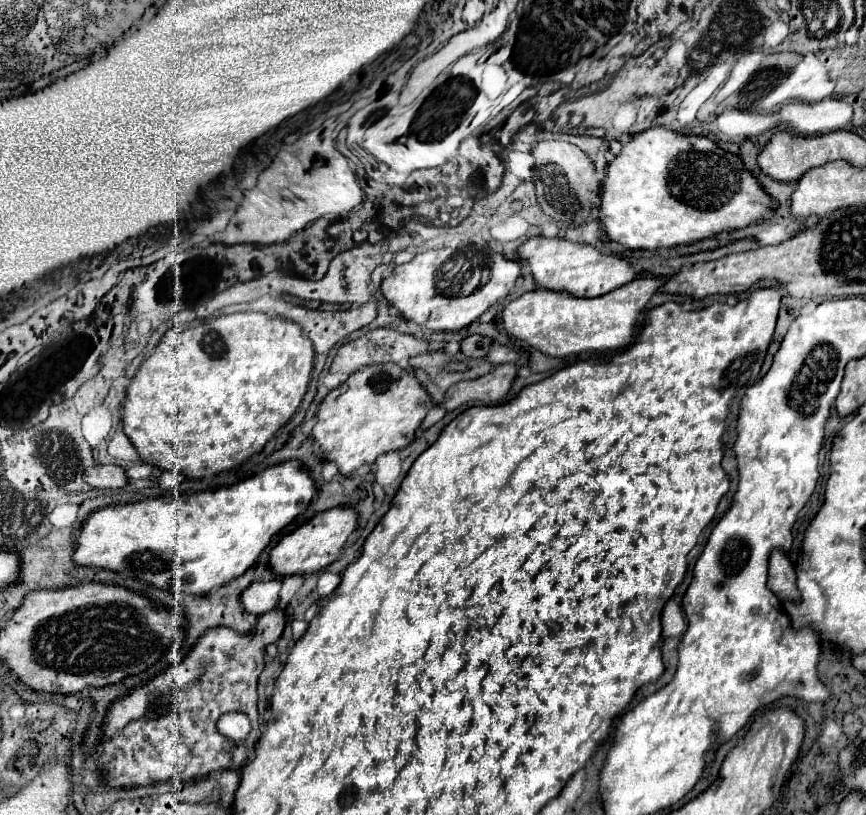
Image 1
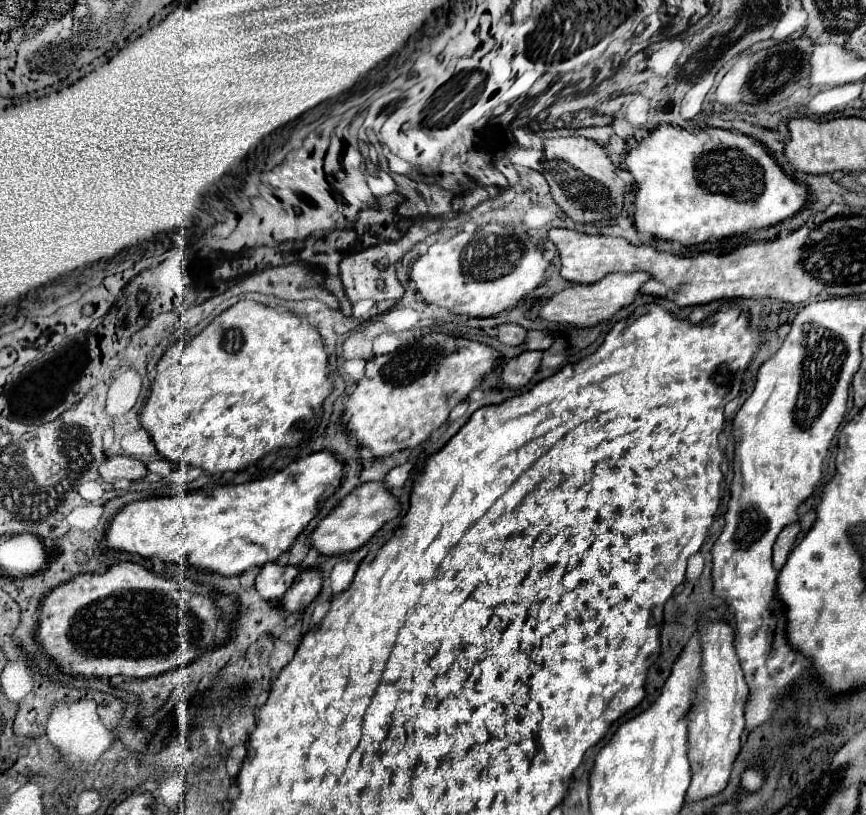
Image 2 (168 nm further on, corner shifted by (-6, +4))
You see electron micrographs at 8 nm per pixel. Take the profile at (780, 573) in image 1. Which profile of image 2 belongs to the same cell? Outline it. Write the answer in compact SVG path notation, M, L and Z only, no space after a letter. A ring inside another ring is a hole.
M789 525L779 533L779 537L773 545L773 567L775 569L781 569L785 565L791 549L793 549L797 533L799 533L799 525Z

